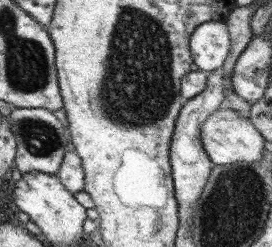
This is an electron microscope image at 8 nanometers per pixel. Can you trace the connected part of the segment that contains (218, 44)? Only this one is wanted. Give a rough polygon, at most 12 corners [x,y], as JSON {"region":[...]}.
{"region":[[224,20],[198,25],[191,50],[200,71],[220,68],[231,36]]}

